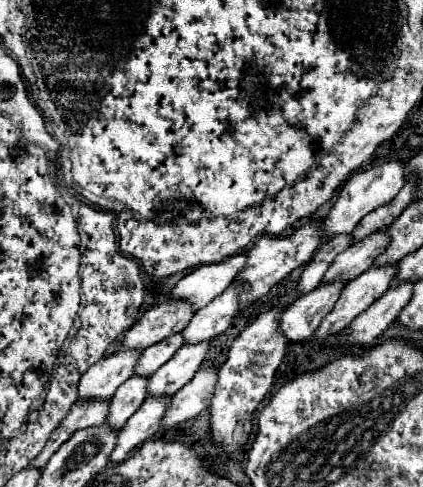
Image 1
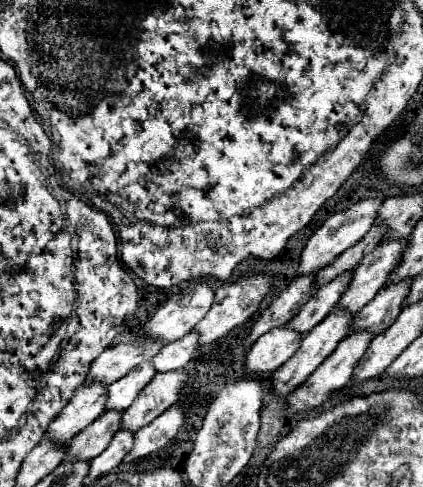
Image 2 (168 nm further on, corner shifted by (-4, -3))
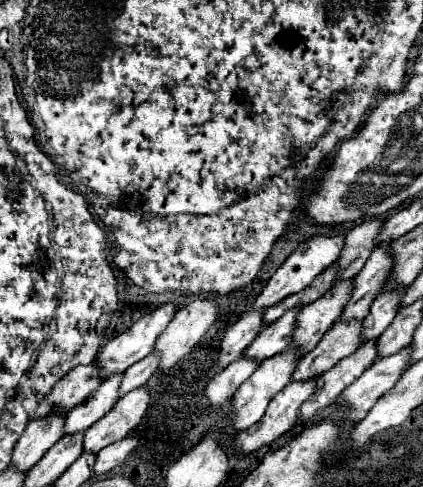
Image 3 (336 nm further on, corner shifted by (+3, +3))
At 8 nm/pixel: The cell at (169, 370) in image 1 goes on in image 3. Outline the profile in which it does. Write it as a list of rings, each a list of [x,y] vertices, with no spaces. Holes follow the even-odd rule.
[[[140,386],[138,390],[130,390],[120,398],[114,408],[102,416],[96,424],[92,424],[84,436],[84,450],[98,452],[108,444],[126,438],[144,418],[150,402],[148,386]]]

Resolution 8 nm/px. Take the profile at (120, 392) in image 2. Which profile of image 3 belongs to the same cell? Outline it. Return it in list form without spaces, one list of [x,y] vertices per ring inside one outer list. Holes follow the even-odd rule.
[[[114,374],[112,378],[104,380],[100,384],[100,388],[86,398],[86,402],[82,402],[76,408],[72,408],[68,412],[64,432],[66,434],[74,434],[78,430],[86,430],[96,420],[100,420],[108,410],[112,410],[112,406],[118,402],[116,390],[120,390],[120,378],[122,376],[124,374]]]

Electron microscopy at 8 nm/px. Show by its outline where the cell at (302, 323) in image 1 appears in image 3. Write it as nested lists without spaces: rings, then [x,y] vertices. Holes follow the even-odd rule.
[[[242,354],[238,360],[234,360],[232,364],[228,364],[220,374],[216,374],[216,378],[212,378],[204,390],[204,396],[210,400],[212,406],[220,408],[224,404],[230,402],[230,398],[234,396],[234,392],[238,390],[238,386],[260,366],[260,362],[256,362],[254,358],[248,358],[246,354]]]

